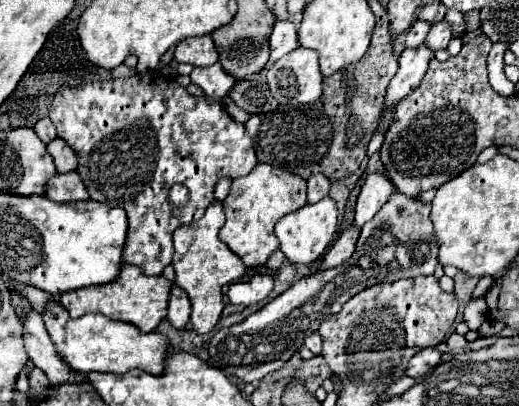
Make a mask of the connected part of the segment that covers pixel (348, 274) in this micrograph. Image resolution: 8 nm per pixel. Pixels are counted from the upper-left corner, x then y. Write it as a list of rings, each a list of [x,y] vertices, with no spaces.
[[[394,192],[378,216],[362,226],[354,256],[346,260],[346,264],[300,278],[244,322],[220,328],[210,340],[210,360],[226,374],[234,374],[244,382],[258,382],[266,374],[282,368],[304,344],[304,338],[310,332],[316,332],[326,316],[338,314],[360,290],[378,282],[428,276],[434,274],[436,266],[438,244],[434,240],[434,224],[430,220],[430,202]]]

